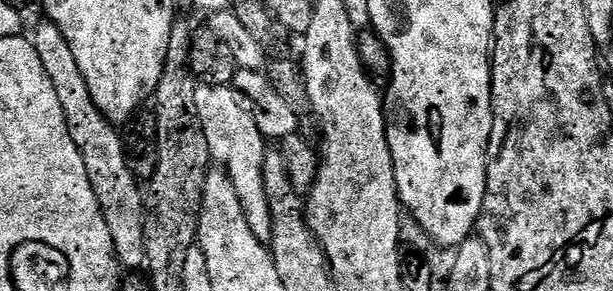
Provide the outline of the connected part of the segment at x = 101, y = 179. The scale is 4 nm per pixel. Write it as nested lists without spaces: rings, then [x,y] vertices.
[[[49,19],[43,20],[43,25],[36,26],[32,32],[32,40],[36,55],[40,55],[40,63],[44,63],[44,71],[48,71],[48,79],[52,79],[52,88],[60,98],[68,135],[72,135],[80,159],[84,159],[84,171],[88,171],[88,183],[92,183],[92,191],[102,208],[118,264],[123,270],[130,269],[126,271],[141,270],[146,264],[142,242],[144,189],[128,167],[123,134],[119,130],[117,133],[115,122],[109,121],[100,107],[96,107],[92,91],[88,91],[88,83],[84,83],[84,75],[80,75],[80,67],[76,67],[76,55],[72,55],[72,47],[68,47],[58,28]]]

